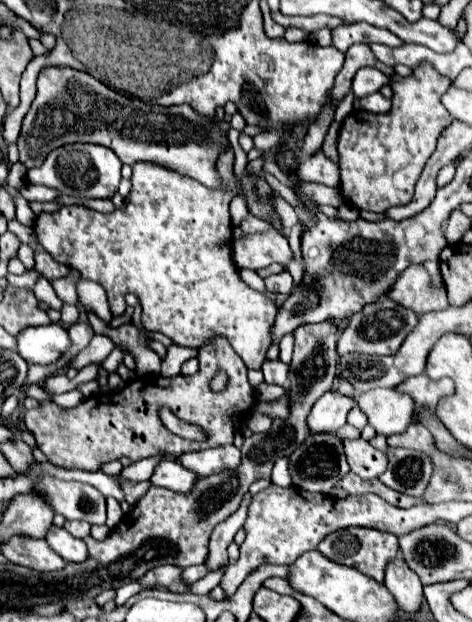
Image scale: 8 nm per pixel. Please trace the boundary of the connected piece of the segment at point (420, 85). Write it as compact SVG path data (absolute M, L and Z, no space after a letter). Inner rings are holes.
M429 64L413 70L413 76L393 76L393 108L387 114L355 110L343 120L339 130L339 166L341 166L341 196L357 208L383 212L391 206L409 204L415 184L425 162L435 150L437 138L451 124L451 114L441 104L441 94L447 92L451 80L433 72Z

